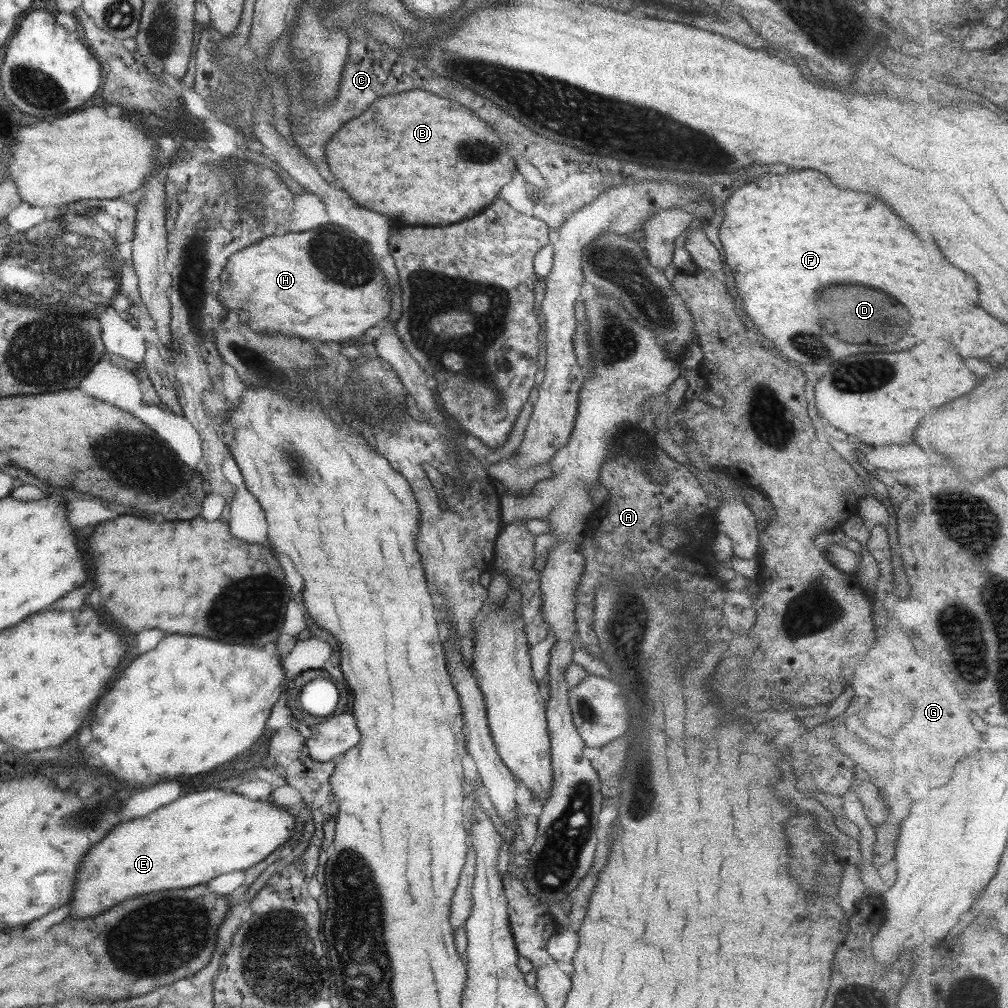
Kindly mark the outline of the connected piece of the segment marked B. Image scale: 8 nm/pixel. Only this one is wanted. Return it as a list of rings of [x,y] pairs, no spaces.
[[[413,89],[379,98],[361,116],[349,120],[326,144],[325,158],[331,174],[359,206],[407,226],[453,224],[481,212],[516,172],[513,153],[487,126],[461,104]]]

